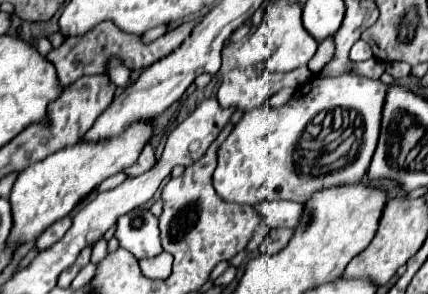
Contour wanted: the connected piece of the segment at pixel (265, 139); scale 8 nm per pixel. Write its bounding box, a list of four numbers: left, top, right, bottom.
[214,71,388,205]

